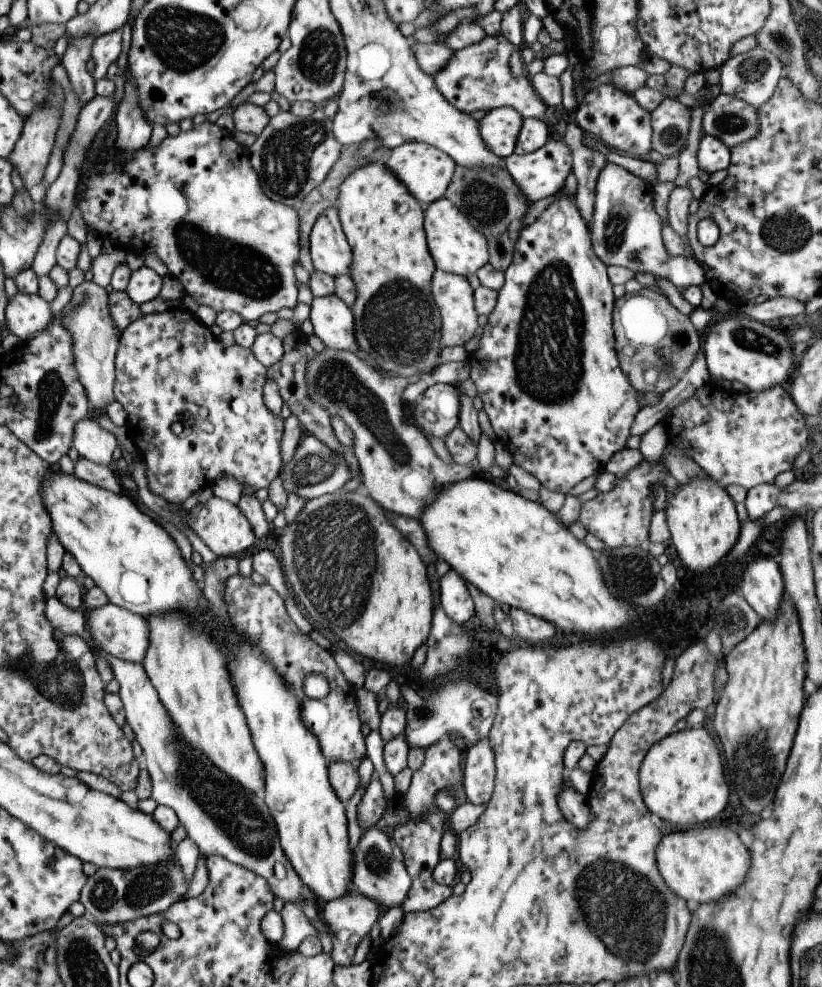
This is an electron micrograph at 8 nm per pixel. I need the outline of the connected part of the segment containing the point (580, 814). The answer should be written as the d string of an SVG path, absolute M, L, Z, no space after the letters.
M566 782L558 790L556 796L556 803L563 818L579 830L583 830L592 817L586 800L587 796L579 794L579 792Z

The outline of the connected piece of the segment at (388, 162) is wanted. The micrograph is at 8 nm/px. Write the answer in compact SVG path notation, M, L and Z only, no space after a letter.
M422 142L400 144L389 150L382 162L419 204L429 204L442 198L455 166L453 160L442 150Z

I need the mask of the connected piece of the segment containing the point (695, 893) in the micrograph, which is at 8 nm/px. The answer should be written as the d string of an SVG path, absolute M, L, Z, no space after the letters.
M689 828L663 835L654 852L657 870L673 894L692 906L716 901L741 884L749 866L747 848L729 828Z

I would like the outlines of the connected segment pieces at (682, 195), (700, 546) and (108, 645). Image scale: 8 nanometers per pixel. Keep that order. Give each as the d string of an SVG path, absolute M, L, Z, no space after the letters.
M675 187L668 196L666 206L668 225L673 229L673 232L682 240L684 246L684 257L692 256L692 248L686 237L686 218L688 217L687 206L691 202L692 196L689 187Z
M709 478L679 485L675 494L666 502L664 511L677 558L693 572L713 572L737 542L741 522L737 518L733 501L724 487Z
M105 603L99 608L94 608L86 614L86 628L88 639L92 639L91 644L94 651L100 649L105 655L109 654L119 660L130 663L141 663L145 649L148 645L147 622L137 616L134 612L114 605Z

